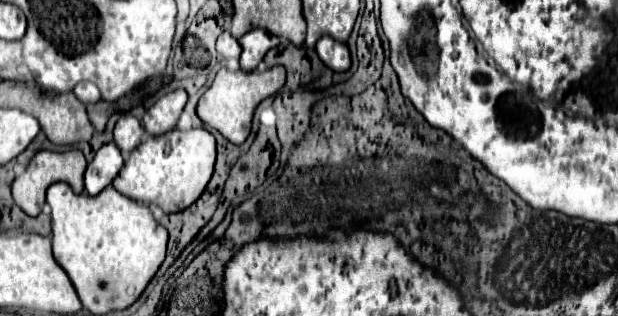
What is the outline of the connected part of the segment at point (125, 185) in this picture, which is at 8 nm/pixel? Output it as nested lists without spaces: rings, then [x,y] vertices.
[[[174,128],[162,136],[150,136],[136,150],[132,150],[128,162],[112,184],[120,194],[146,204],[154,202],[166,214],[180,212],[188,208],[198,196],[202,196],[208,180],[212,178],[214,160],[216,140],[208,130],[194,128],[182,132]]]

